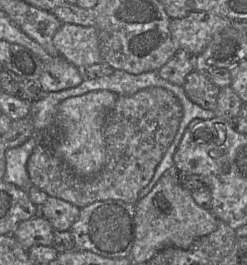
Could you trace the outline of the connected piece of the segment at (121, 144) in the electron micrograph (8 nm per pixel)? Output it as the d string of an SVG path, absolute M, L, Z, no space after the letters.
M150 87L130 96L119 96L108 112L103 126L106 163L92 177L77 174L55 154L56 125L53 124L36 133L36 145L27 162L30 183L48 196L65 200L80 209L104 200L136 204L140 191L153 178L158 164L173 141L182 115L183 109L179 100L173 93L161 87Z

